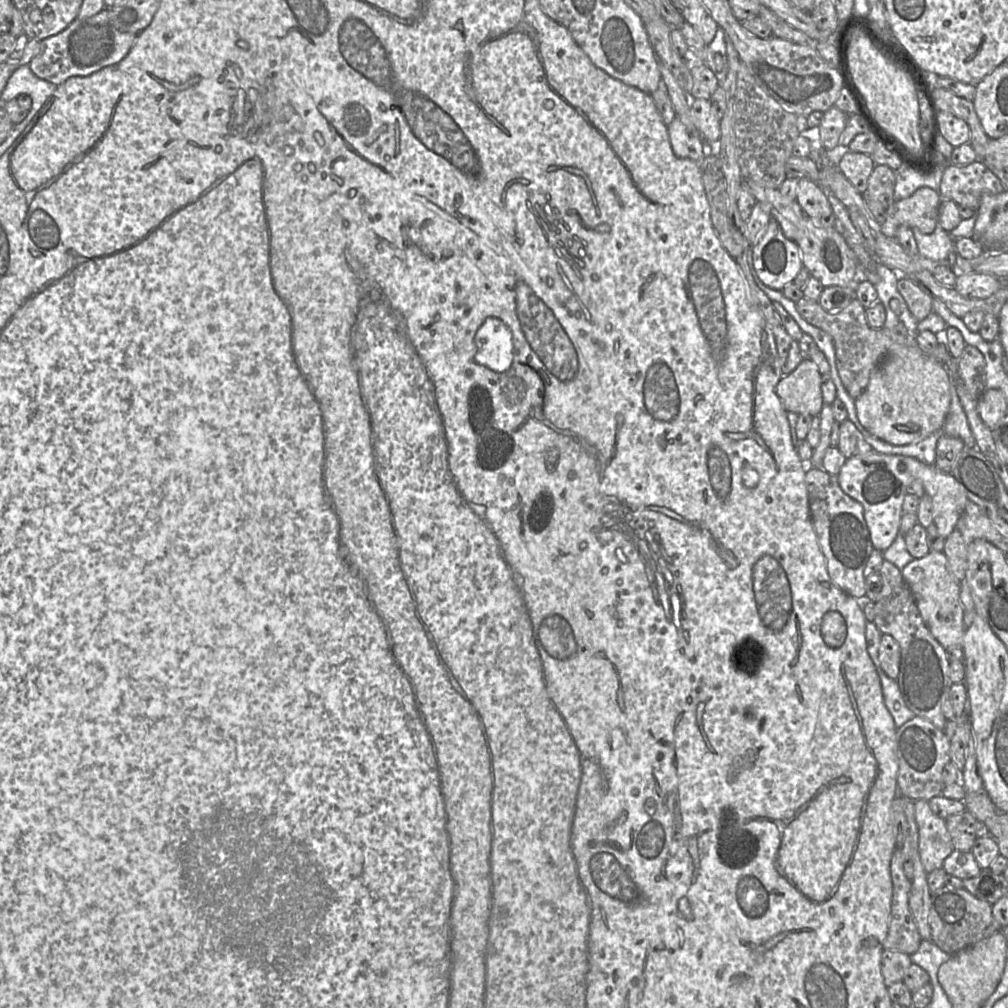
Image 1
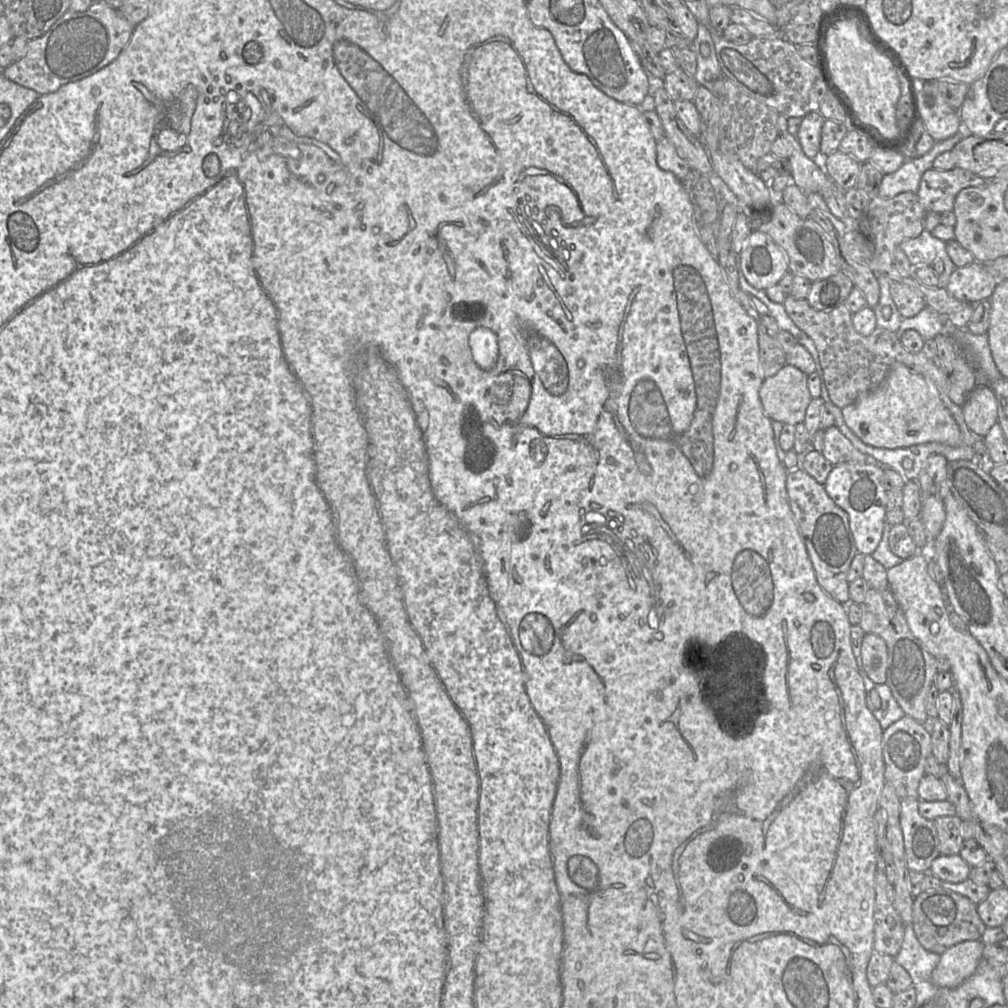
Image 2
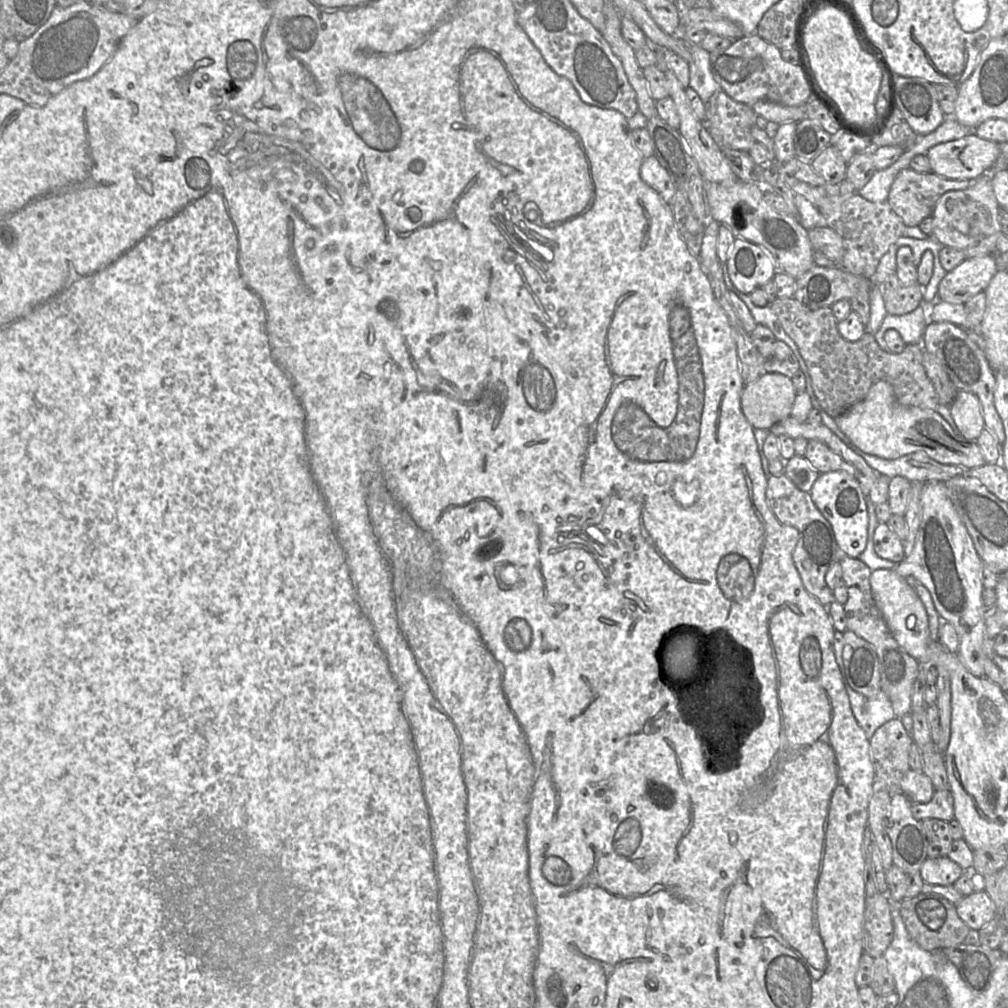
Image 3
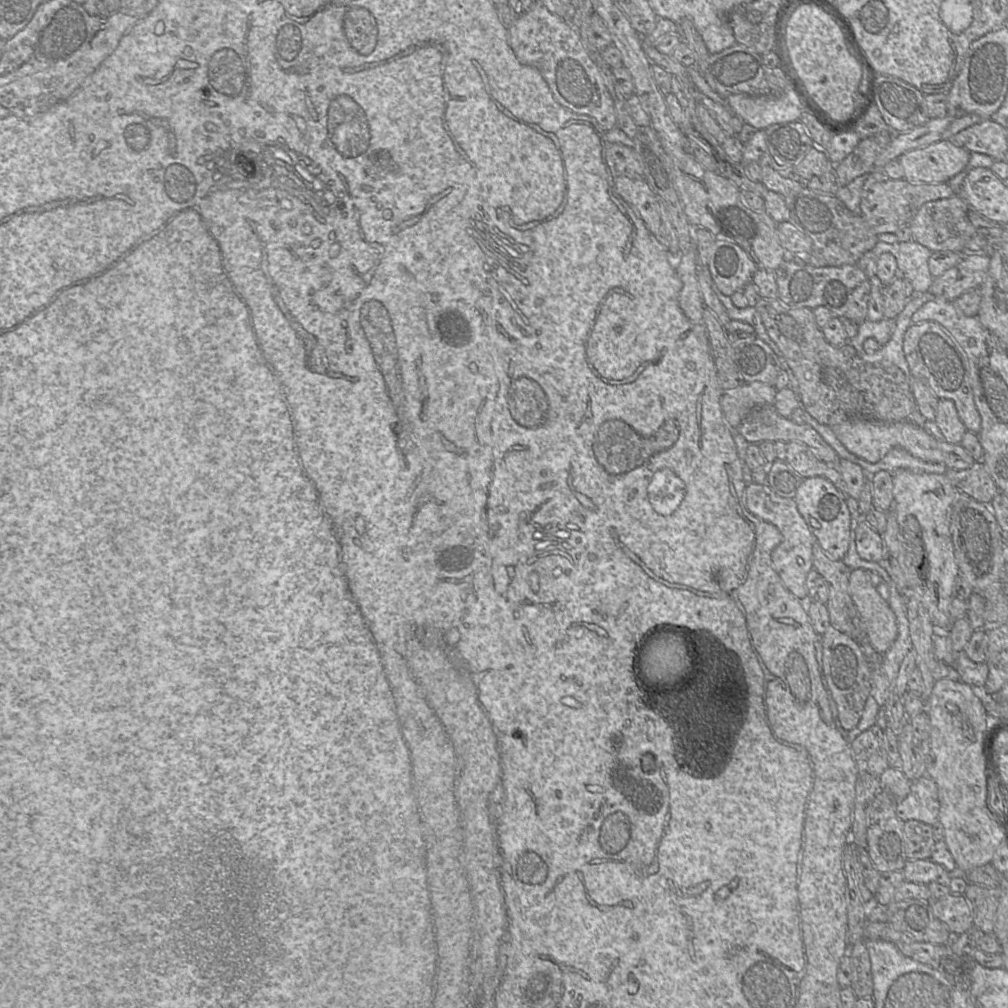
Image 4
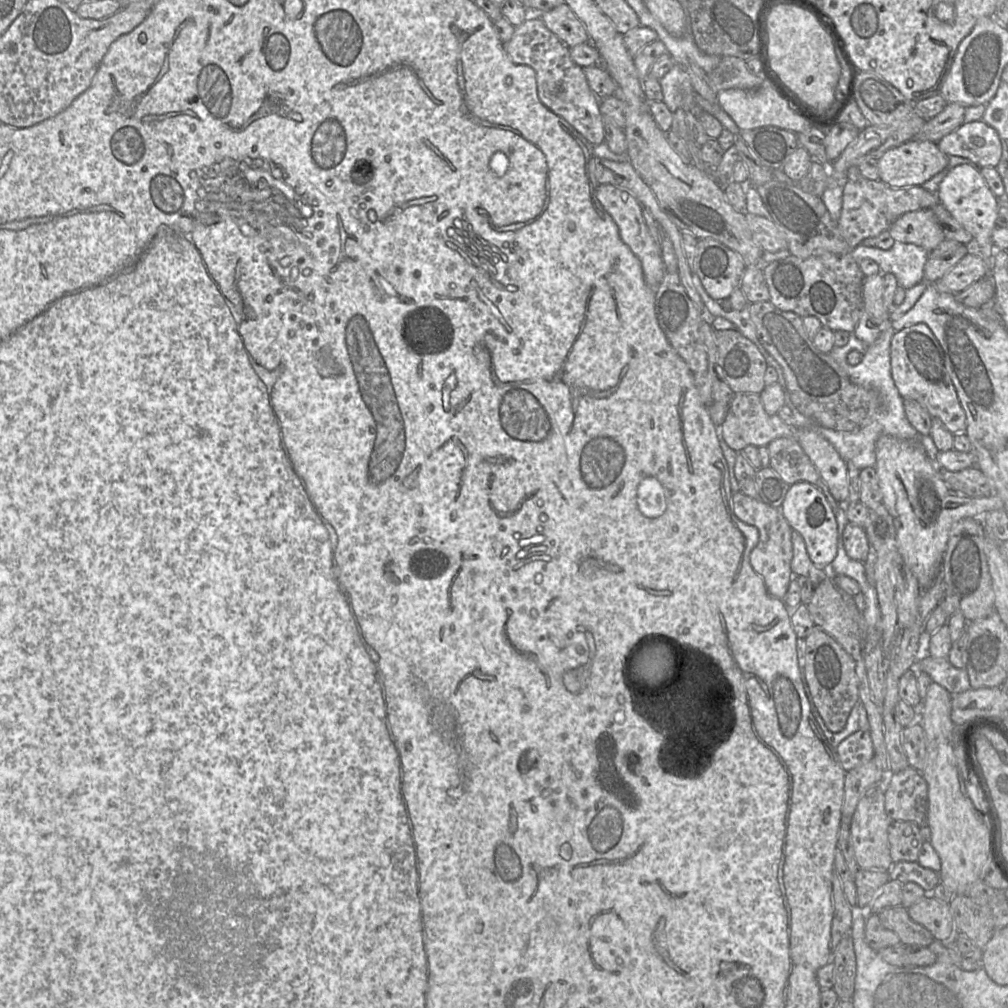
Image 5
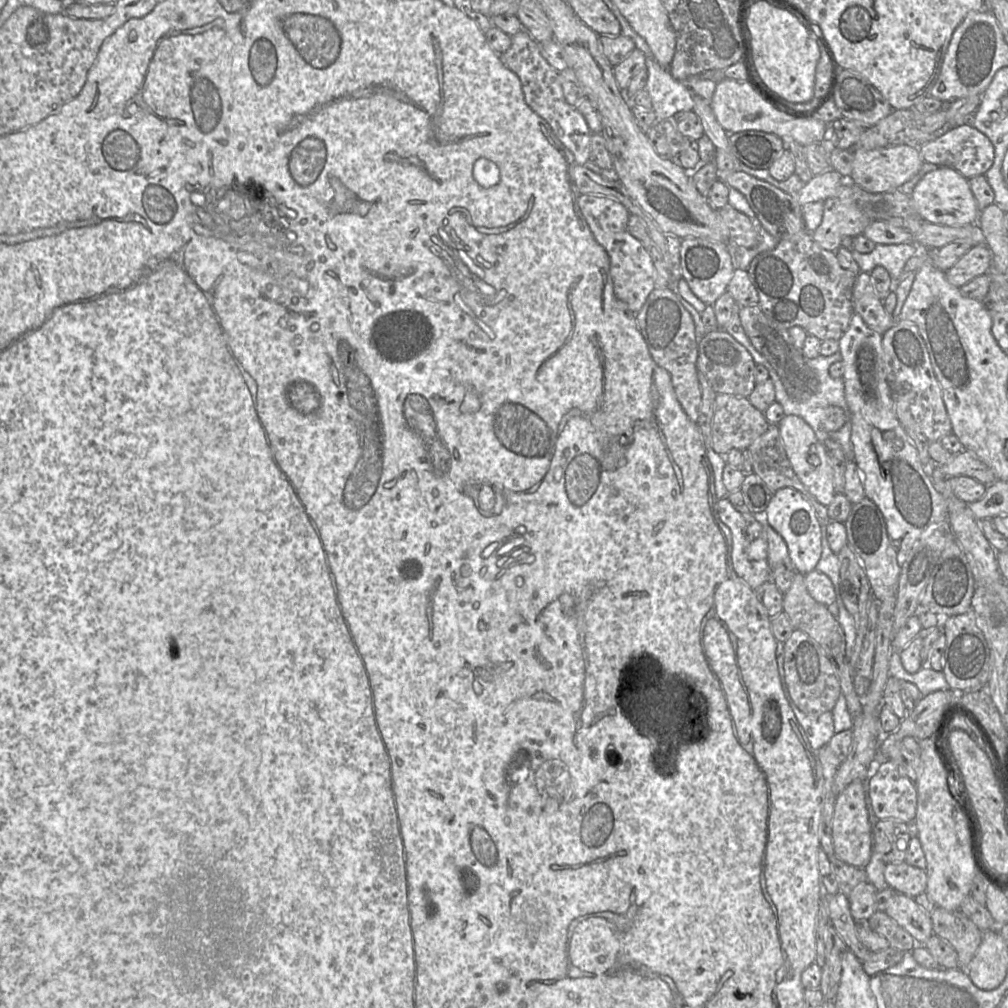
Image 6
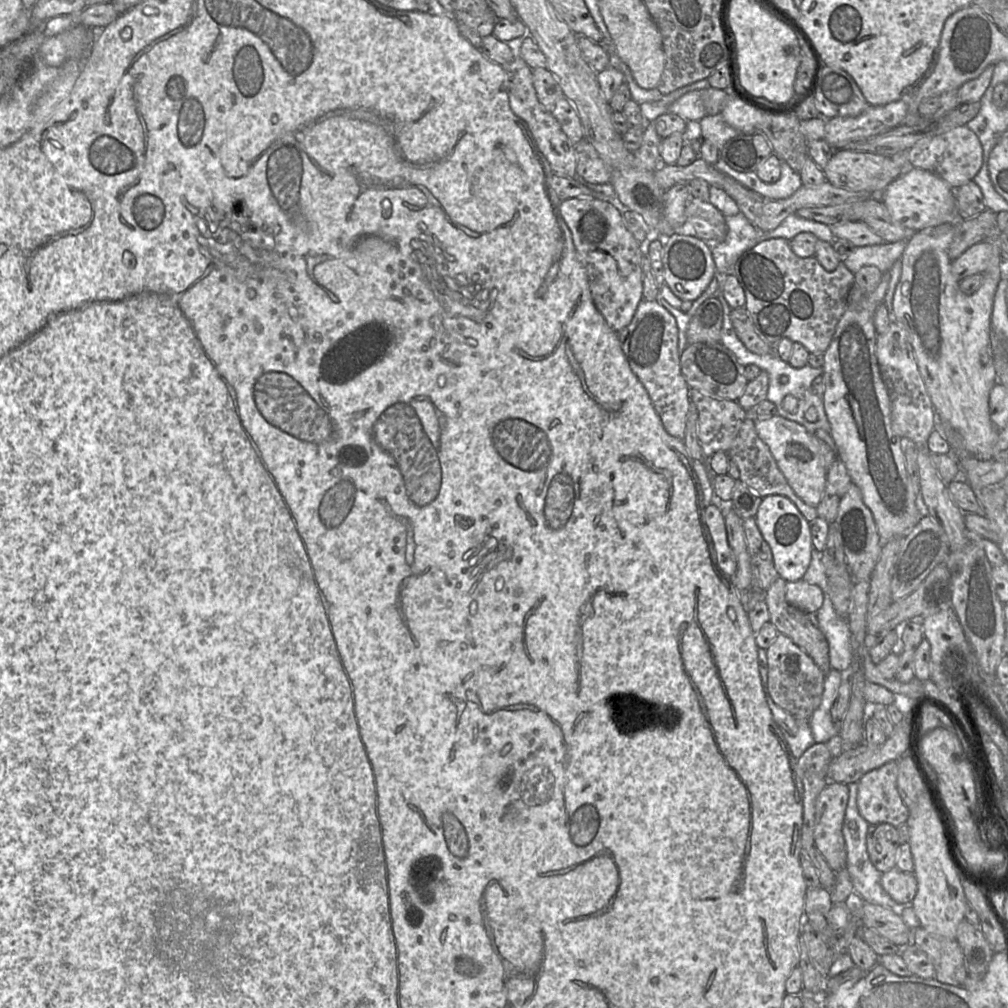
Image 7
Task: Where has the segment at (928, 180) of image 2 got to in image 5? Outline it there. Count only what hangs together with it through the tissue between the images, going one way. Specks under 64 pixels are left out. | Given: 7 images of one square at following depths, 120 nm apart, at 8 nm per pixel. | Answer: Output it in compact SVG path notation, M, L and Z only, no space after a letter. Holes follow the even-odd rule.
M856 167L848 171L848 179L843 186L842 209L837 219L840 234L851 248L862 243L868 237L875 237L889 229L902 215L939 203L936 192L925 190L921 186L894 188L881 180L870 180L859 174Z

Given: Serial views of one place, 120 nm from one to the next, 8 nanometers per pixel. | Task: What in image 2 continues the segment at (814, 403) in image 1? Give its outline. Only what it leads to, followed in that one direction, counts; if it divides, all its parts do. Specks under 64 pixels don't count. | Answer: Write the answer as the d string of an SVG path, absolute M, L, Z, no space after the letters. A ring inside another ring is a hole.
M787 364L775 375L764 379L759 397L764 413L772 422L803 423L812 399L807 379L807 374Z

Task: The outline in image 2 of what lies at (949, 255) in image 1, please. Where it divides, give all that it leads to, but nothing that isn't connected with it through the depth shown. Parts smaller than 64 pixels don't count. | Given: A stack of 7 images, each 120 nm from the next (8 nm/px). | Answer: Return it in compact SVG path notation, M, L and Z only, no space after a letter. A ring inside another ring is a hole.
M924 230L918 237L909 238L898 246L914 267L927 267L935 261L942 261L944 270L939 276L939 288L945 288L950 275L956 268L946 251L946 242Z

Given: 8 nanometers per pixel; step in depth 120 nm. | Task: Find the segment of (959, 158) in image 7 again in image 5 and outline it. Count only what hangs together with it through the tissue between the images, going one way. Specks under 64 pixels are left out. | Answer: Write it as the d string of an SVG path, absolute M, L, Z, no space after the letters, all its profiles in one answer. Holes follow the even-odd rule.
M979 120L964 123L937 142L947 156L970 160L978 168L996 167L1002 156L1002 145L997 131Z

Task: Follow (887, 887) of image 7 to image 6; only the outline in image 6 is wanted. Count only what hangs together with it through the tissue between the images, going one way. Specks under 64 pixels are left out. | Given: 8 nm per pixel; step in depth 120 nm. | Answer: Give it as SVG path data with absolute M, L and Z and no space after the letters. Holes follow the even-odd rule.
M905 862L886 865L884 879L896 893L916 898L923 894L927 886L927 873Z

